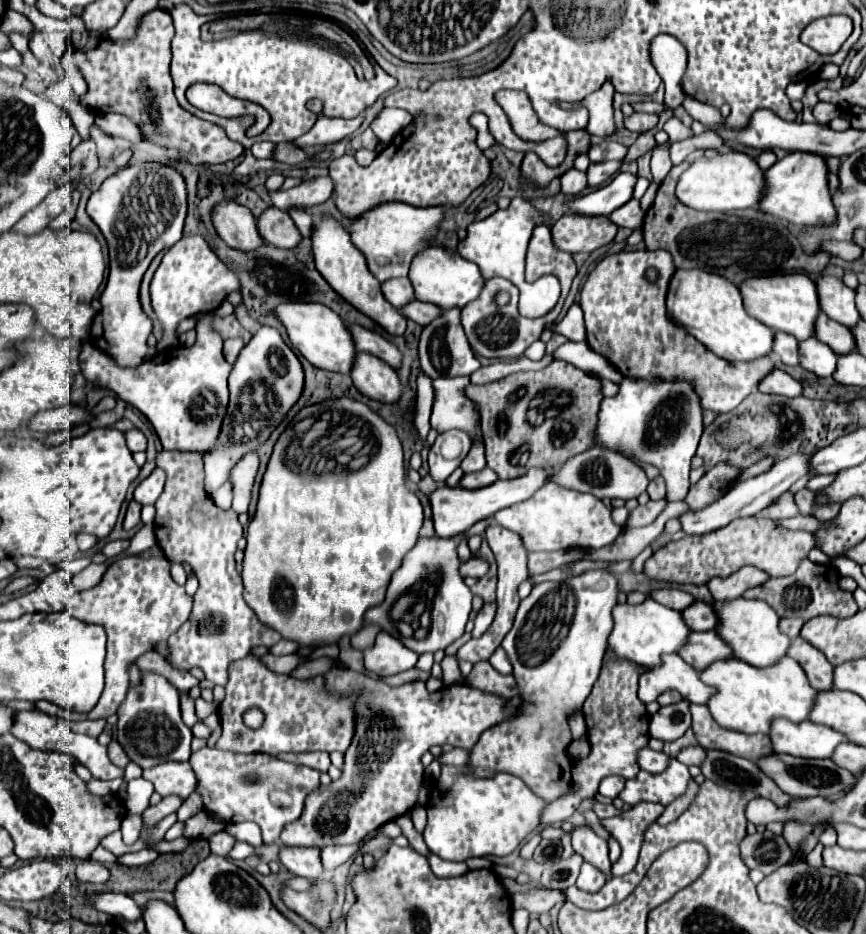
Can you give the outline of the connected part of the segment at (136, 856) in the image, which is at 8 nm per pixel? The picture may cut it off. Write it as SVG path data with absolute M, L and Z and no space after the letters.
M145 848L137 852L128 852L118 858L120 864L126 864L126 866L144 866L150 864L159 854L151 848Z

